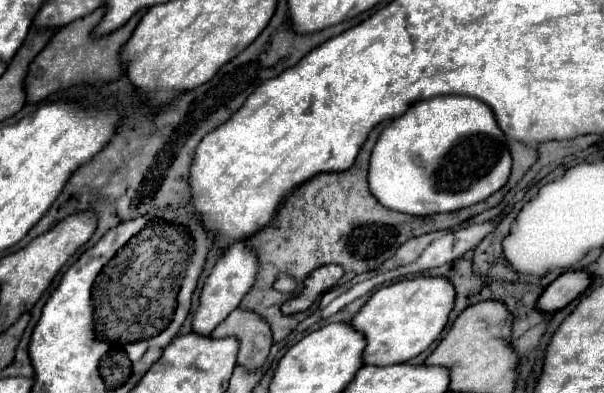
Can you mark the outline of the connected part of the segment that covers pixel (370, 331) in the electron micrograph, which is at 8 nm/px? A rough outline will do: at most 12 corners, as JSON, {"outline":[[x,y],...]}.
{"outline":[[416,276],[352,320],[364,364],[400,364],[442,334],[456,288]]}

